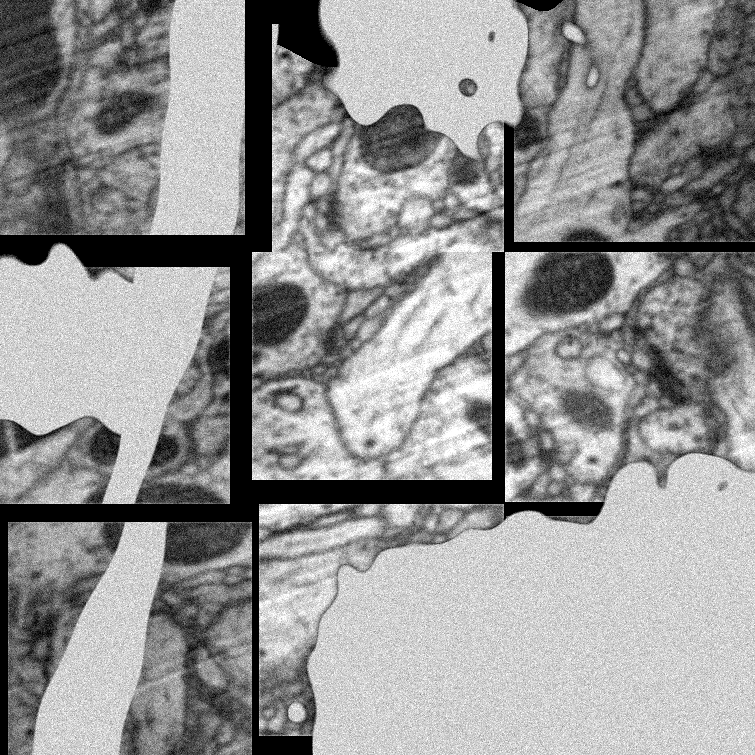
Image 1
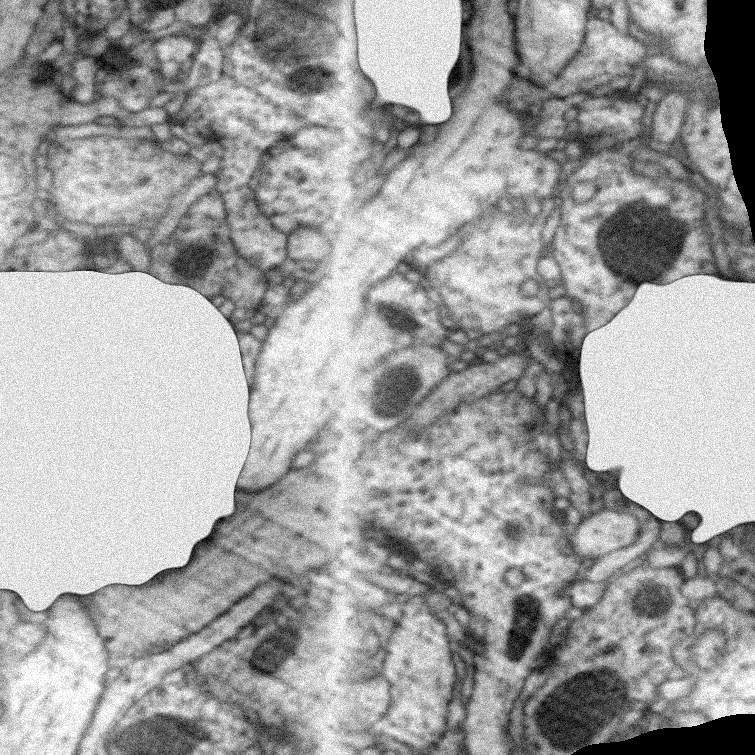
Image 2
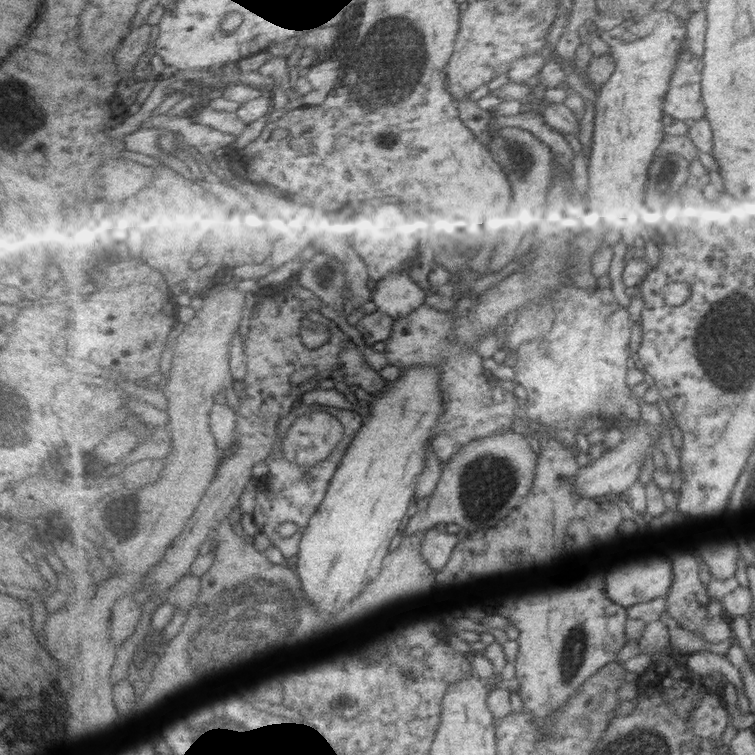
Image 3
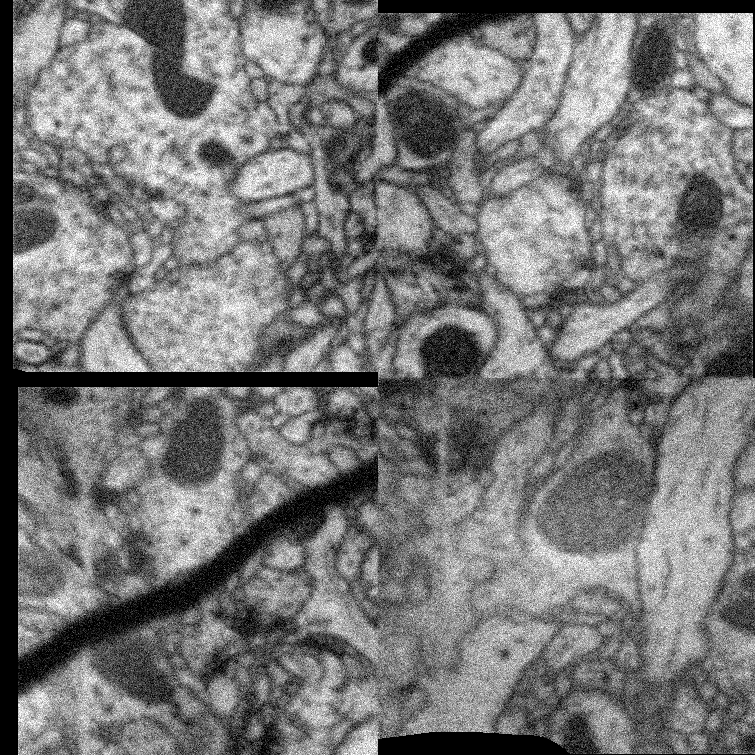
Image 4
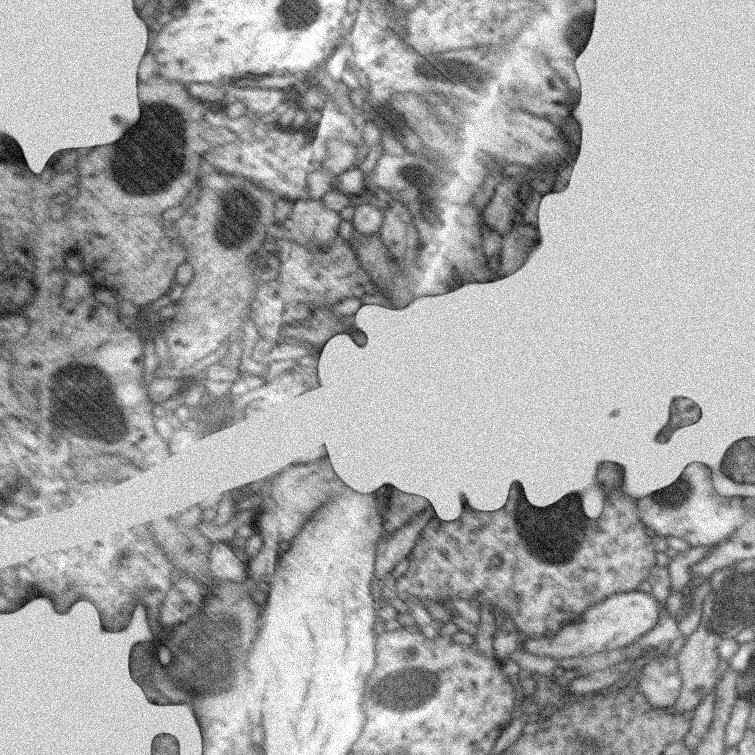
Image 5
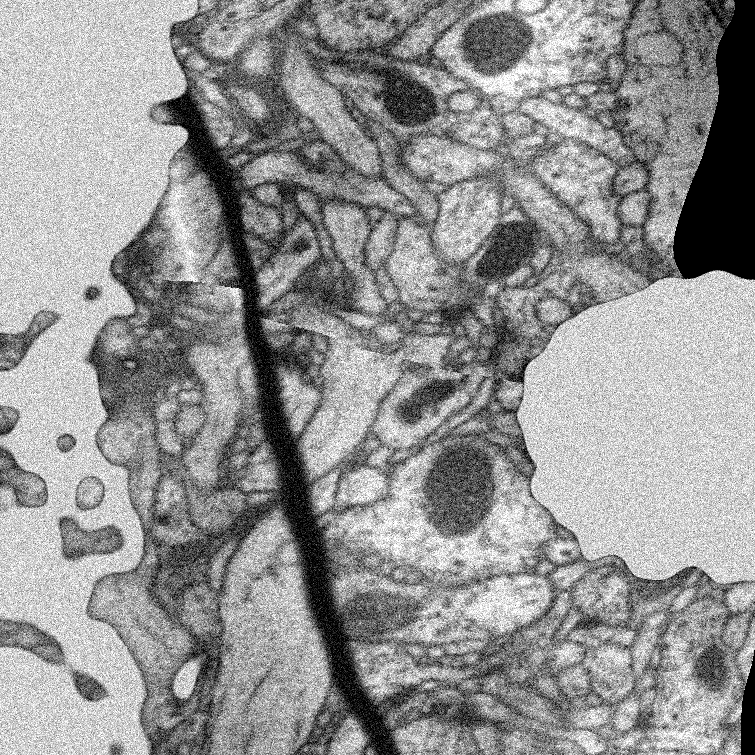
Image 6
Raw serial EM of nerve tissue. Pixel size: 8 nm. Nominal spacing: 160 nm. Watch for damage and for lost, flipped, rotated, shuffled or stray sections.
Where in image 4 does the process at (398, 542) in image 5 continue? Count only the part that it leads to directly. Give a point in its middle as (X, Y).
(746, 510)

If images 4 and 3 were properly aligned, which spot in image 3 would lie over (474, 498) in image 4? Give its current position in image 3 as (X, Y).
(114, 638)

